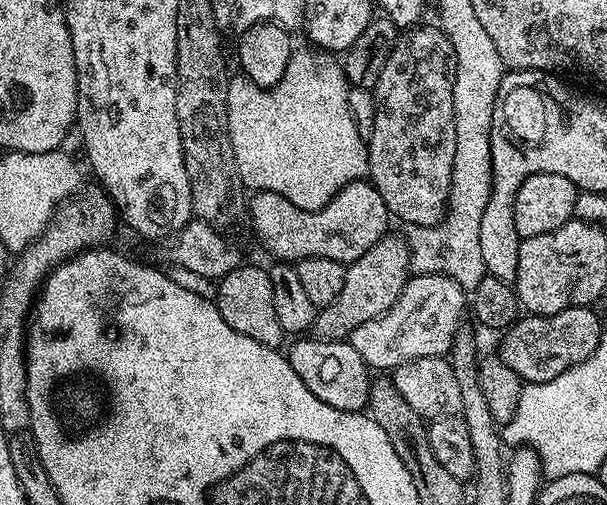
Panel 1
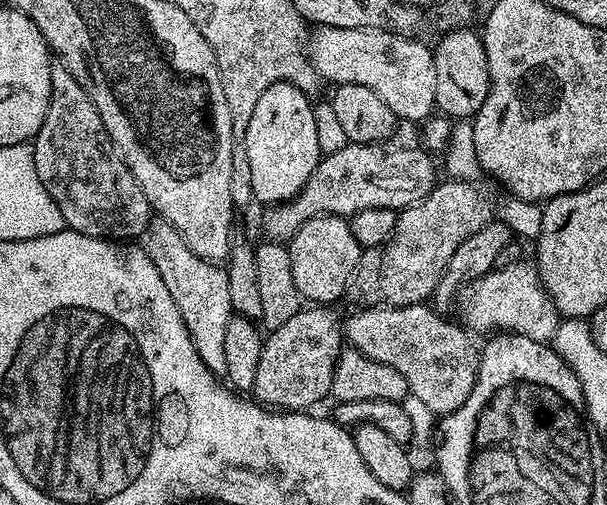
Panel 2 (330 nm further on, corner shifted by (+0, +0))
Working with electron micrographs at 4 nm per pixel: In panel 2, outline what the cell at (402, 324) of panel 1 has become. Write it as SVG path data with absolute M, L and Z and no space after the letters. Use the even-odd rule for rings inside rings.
M524 258L502 269L493 268L482 278L473 280L467 285L463 296L464 305L460 308L459 319L463 327L473 333L492 334L499 330L513 336L529 336L531 340L548 344L554 338L562 319L540 280L535 263L528 261L527 264Z

